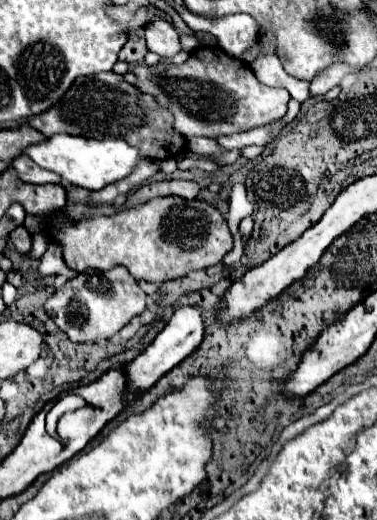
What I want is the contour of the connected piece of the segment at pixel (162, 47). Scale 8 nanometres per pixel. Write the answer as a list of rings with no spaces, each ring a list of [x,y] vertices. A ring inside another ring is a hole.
[[[156,19],[144,27],[148,49],[158,53],[160,57],[174,57],[182,47],[178,41],[178,31],[172,23],[164,19]]]

